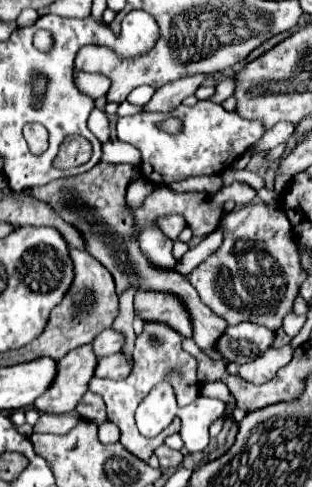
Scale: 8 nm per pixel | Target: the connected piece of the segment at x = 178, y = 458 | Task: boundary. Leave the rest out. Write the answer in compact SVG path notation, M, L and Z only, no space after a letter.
M160 445L154 453L158 455L162 469L174 469L174 467L178 467L178 465L182 463L182 459L184 459L184 455L182 455L180 451L174 451L174 449L166 447L166 445Z

